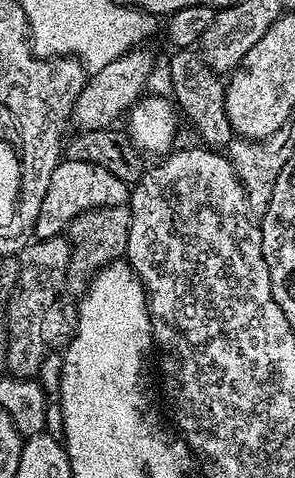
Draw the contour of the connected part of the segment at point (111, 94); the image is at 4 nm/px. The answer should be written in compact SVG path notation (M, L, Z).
M133 48L126 51L122 56L118 56L118 60L110 60L106 68L95 71L85 81L82 92L72 109L71 121L77 131L107 130L113 124L119 123L116 121L119 118L121 121L122 115L141 101L145 93L144 85L152 74L152 54L144 49L148 48Z

